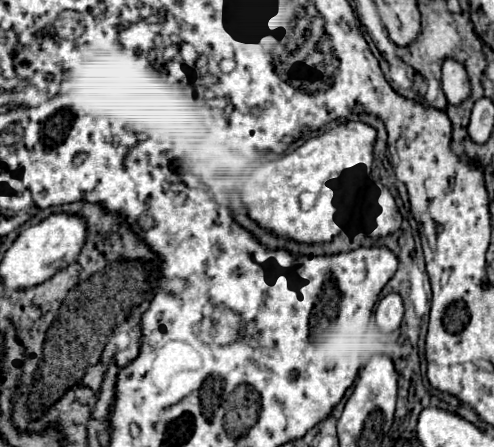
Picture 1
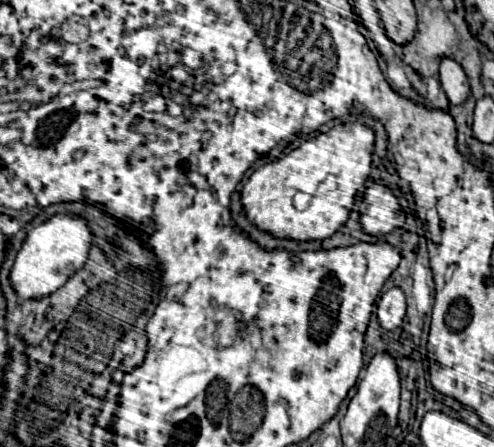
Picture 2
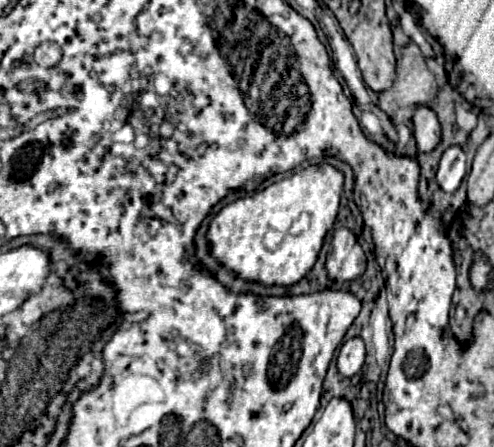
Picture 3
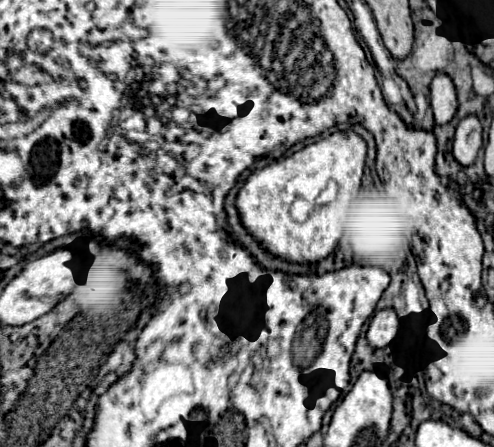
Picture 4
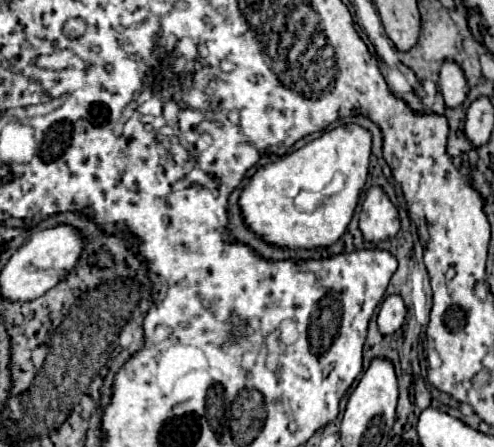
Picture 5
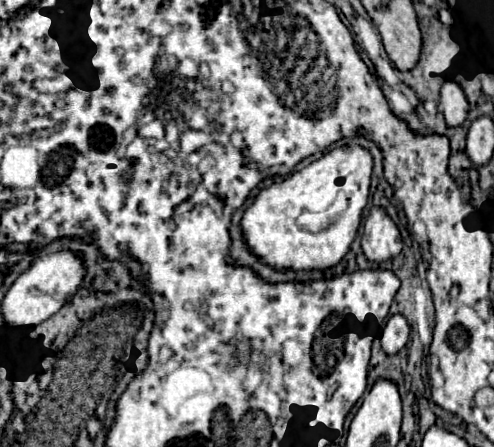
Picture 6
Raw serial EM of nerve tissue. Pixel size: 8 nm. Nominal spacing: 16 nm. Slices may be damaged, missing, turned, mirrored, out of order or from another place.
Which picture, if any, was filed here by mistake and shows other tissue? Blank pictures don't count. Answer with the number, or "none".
none

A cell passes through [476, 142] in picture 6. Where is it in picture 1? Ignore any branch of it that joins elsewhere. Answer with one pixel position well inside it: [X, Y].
[483, 115]

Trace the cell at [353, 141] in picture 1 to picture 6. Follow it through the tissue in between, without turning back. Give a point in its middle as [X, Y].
[270, 226]

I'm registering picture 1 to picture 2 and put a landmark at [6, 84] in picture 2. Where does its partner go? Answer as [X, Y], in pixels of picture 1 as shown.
[4, 83]

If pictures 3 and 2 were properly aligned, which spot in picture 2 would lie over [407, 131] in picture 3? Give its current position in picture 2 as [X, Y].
[433, 85]

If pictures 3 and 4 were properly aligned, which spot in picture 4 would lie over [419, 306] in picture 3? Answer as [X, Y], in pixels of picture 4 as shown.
[452, 271]

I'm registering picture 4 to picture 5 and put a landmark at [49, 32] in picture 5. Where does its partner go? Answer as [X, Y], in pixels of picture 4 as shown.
[15, 45]

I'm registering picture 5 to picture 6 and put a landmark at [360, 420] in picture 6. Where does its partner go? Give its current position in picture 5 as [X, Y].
[354, 400]

